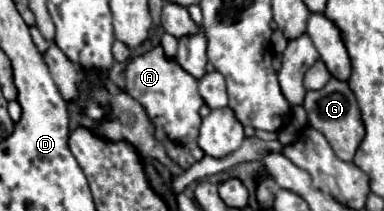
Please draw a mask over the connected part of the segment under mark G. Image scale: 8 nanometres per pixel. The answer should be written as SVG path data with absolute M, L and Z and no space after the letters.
M332 78L322 90L314 90L314 92L306 92L306 98L304 98L304 108L308 112L308 124L316 130L320 130L330 146L334 148L336 156L350 162L360 146L360 142L364 140L364 134L366 134L366 128L364 128L364 120L362 120L362 114L360 114L360 108L358 108L358 102L356 102L356 96L354 92L350 90L348 82L338 82L336 78Z

